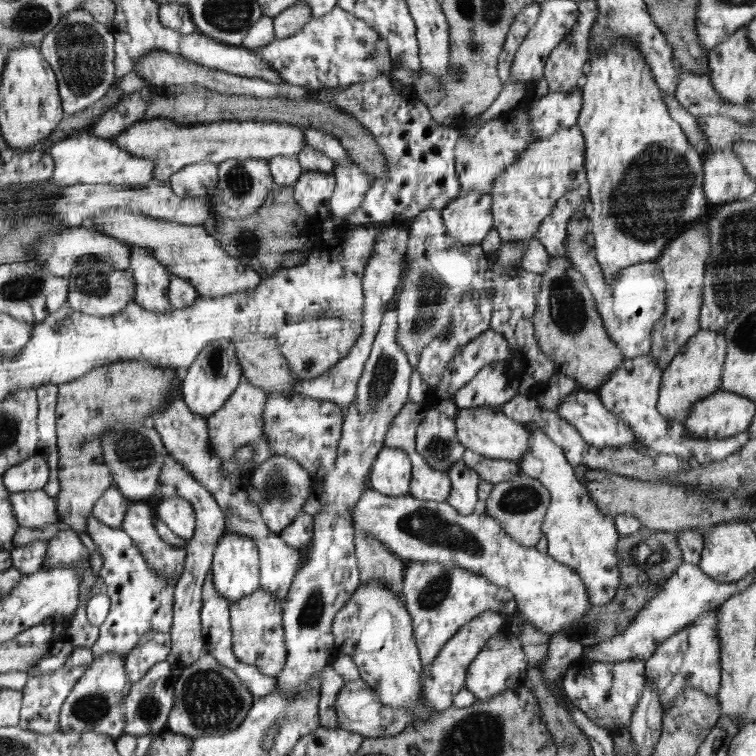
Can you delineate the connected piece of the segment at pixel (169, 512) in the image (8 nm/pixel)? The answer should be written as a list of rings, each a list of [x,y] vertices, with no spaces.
[[[182,497],[159,498],[154,506],[157,518],[162,518],[176,536],[187,542],[194,536],[198,515],[191,502]]]

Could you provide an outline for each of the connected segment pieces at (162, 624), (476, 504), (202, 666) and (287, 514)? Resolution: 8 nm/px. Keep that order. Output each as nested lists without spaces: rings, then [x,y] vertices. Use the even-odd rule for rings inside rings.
[[[93,514],[88,517],[86,533],[96,544],[103,559],[103,566],[100,568],[100,577],[104,579],[104,590],[109,594],[111,603],[109,613],[105,621],[99,626],[99,638],[91,647],[93,658],[104,656],[108,652],[116,654],[127,654],[137,645],[141,639],[150,631],[168,633],[173,621],[173,596],[175,584],[164,580],[160,574],[156,574],[150,565],[145,561],[144,555],[134,544],[134,541],[120,528],[113,529],[111,526],[102,524]]]
[[[462,460],[452,465],[447,473],[450,475],[452,490],[446,501],[462,515],[479,511],[481,505],[477,495],[479,474],[466,466]]]
[[[207,649],[198,662],[182,671],[173,684],[175,702],[167,720],[167,728],[193,739],[220,736],[238,729],[254,705],[255,696],[239,679],[239,675],[208,654]]]
[[[273,453],[268,460],[257,465],[257,470],[248,477],[242,491],[246,491],[259,506],[260,520],[267,523],[274,534],[279,535],[303,512],[303,506],[312,494],[311,482],[314,478],[310,470],[300,466],[297,460]]]

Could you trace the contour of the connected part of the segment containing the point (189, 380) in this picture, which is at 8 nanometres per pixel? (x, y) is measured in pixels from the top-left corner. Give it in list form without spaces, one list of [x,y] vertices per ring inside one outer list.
[[[232,350],[228,358],[228,372],[224,374],[214,374],[208,378],[208,372],[204,372],[198,362],[202,362],[202,356],[183,371],[181,392],[189,408],[207,419],[222,409],[226,400],[230,400],[243,379],[243,368],[238,356],[232,356]]]

